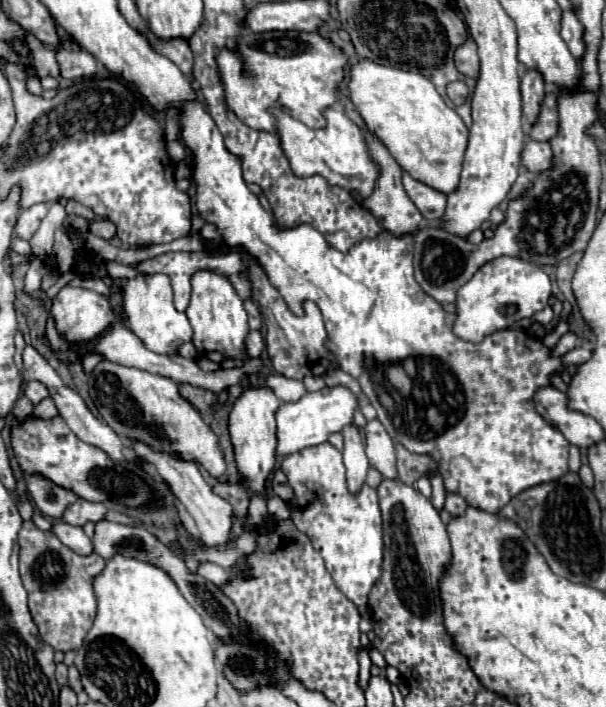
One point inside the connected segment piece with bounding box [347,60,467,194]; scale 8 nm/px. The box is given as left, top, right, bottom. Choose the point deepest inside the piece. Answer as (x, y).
(426, 137)

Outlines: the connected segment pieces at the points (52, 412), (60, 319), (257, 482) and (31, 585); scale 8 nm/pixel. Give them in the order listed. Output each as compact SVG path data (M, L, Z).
M45 398L45 400L41 400L41 402L35 406L33 414L39 416L39 418L53 418L53 416L57 416L59 412L57 412L57 408L55 408L53 398Z
M65 286L53 298L51 314L59 334L69 340L91 340L115 322L109 298L73 286Z
M247 386L241 396L235 400L229 414L229 432L235 446L235 460L241 476L247 480L251 492L263 492L269 476L275 468L275 412L281 406L281 400L269 386L251 388Z
M33 520L23 522L19 532L19 546L21 578L29 594L31 614L39 624L41 638L61 652L79 650L97 612L93 578L105 568L105 560L97 552L91 552L89 556L75 554L71 548L61 544L53 532L39 530Z

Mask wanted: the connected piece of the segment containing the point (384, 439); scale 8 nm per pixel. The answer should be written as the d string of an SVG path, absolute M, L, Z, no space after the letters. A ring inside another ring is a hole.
M369 420L363 430L367 436L367 458L371 466L375 466L381 472L381 476L397 478L395 444L389 438L383 424L379 424L379 420Z

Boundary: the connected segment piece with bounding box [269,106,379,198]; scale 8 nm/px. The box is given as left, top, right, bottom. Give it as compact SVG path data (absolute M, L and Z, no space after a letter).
M329 106L323 110L327 126L319 130L307 128L303 122L291 118L279 108L271 108L269 112L275 116L275 134L281 140L283 154L287 156L291 172L295 176L307 178L307 176L319 174L333 186L357 190L363 198L367 198L373 192L373 186L379 174L377 166L367 156L367 144L361 136L361 130L345 116L345 112L339 106Z

